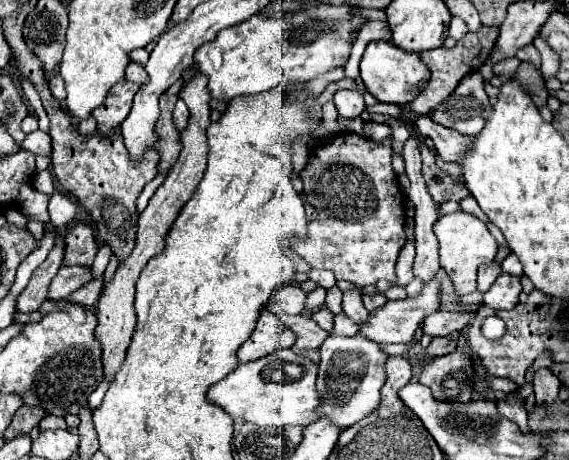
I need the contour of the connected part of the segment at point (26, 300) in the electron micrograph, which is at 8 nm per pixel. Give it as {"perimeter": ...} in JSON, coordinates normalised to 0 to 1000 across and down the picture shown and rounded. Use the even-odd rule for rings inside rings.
{"perimeter":[[[114,517],[97,526],[90,539],[83,565],[58,591],[51,622],[40,630],[40,639],[30,652],[30,678],[58,678],[69,674],[69,665],[83,652],[83,622],[90,617],[90,604],[97,604],[100,587],[111,574],[111,552],[114,552]]]}

